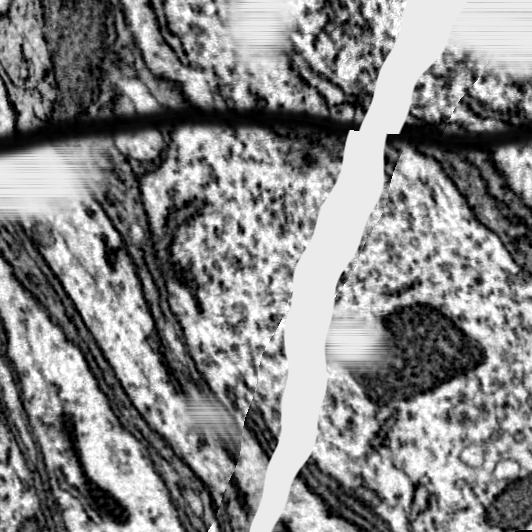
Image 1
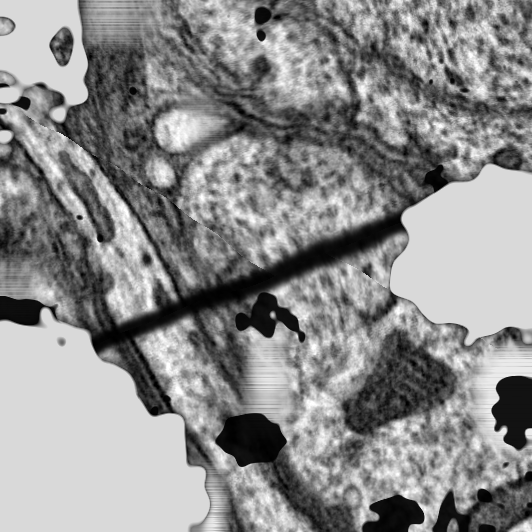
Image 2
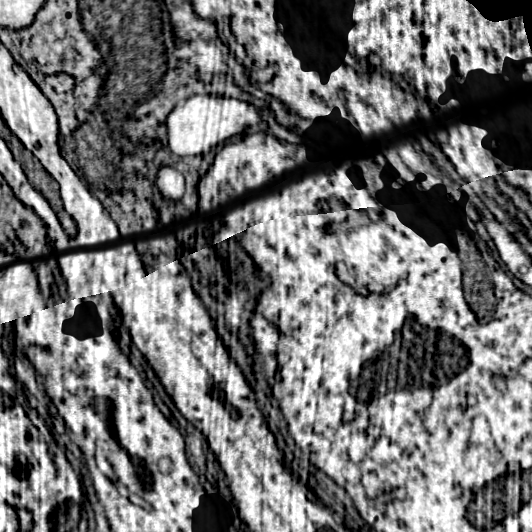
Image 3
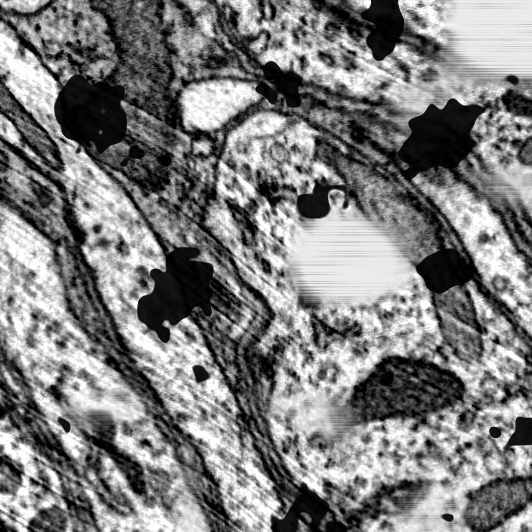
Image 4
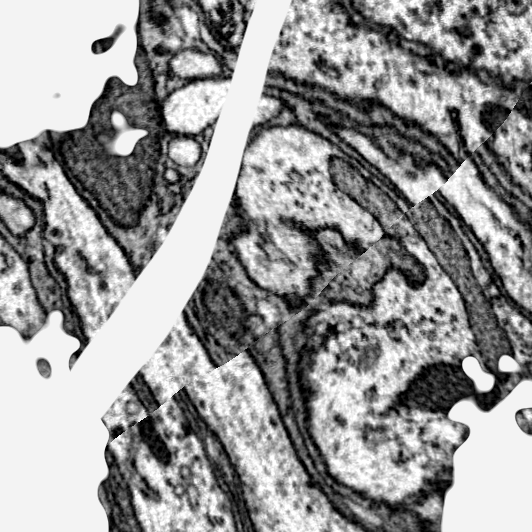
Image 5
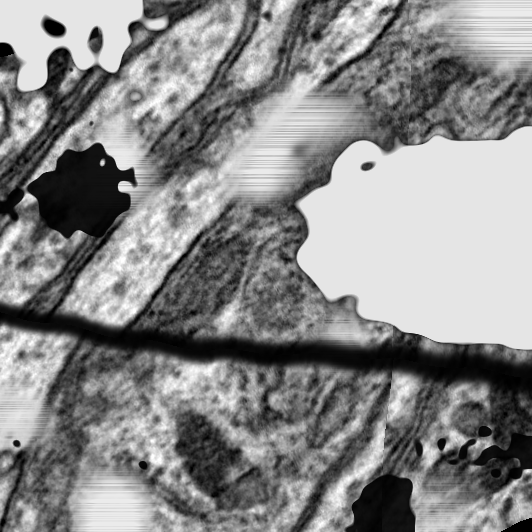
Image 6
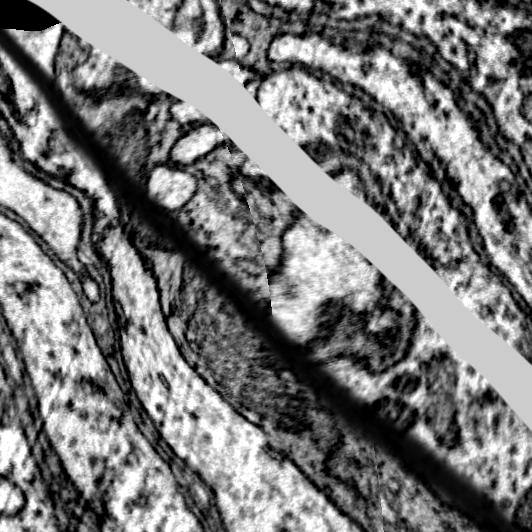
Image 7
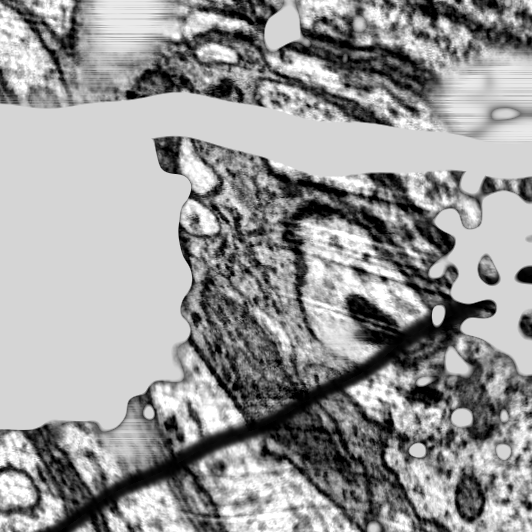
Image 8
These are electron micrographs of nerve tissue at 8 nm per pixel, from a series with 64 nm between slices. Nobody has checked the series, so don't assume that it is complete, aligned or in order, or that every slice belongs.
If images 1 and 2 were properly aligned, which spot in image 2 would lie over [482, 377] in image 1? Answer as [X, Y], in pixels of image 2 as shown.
[444, 398]

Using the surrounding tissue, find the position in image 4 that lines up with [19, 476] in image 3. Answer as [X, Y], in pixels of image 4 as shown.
[6, 486]

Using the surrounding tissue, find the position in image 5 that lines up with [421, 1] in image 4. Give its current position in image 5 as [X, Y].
[409, 11]

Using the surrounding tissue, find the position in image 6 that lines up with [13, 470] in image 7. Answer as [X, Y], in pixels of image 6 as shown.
[18, 123]

